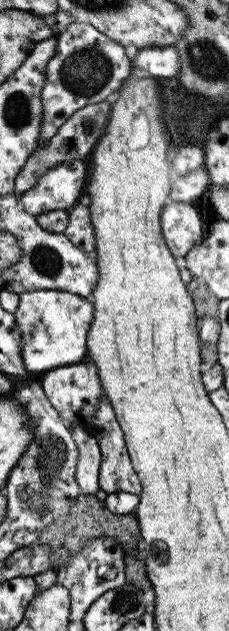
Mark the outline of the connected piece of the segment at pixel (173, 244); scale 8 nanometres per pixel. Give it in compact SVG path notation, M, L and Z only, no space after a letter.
M169 202L162 214L163 234L166 237L167 246L175 257L185 257L189 255L195 247L195 243L203 239L203 221L199 211L192 204L183 204L178 202Z

